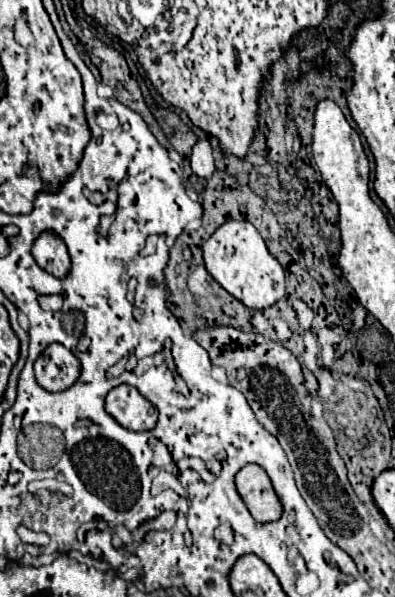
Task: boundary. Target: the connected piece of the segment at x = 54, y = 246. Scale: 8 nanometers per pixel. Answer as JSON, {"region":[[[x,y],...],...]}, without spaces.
{"region":[[[44,232],[32,248],[32,256],[42,270],[56,278],[64,278],[70,272],[70,256],[64,242],[52,232]]]}

